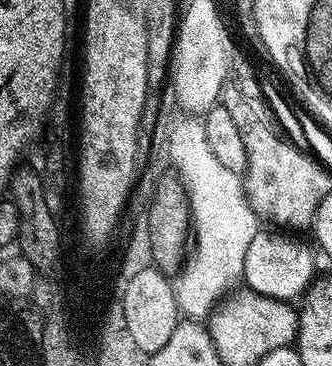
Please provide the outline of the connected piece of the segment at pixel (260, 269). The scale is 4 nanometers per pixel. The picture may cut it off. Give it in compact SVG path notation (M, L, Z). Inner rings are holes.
M258 229L255 237L248 243L247 254L244 255L243 280L256 295L289 302L295 300L299 294L304 295L312 285L316 277L315 258L305 243L287 236L288 233L282 233Z

